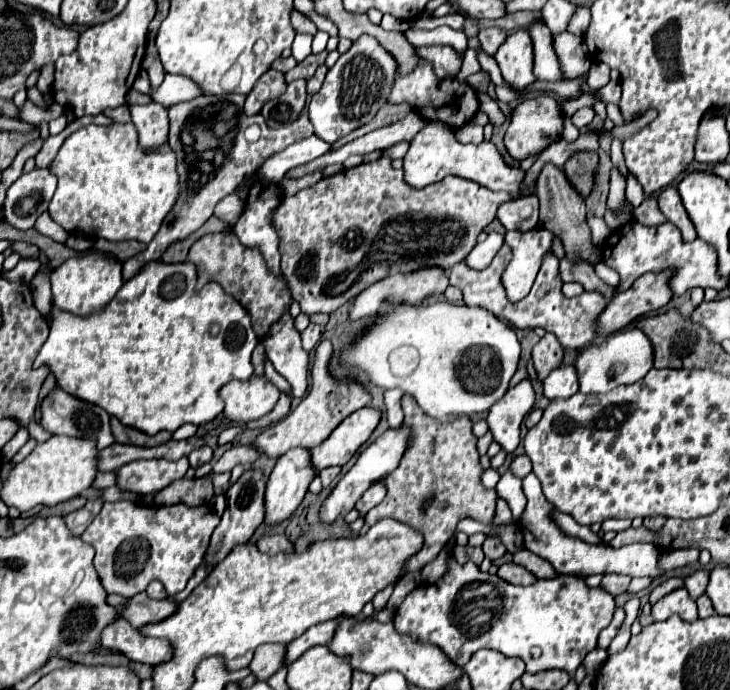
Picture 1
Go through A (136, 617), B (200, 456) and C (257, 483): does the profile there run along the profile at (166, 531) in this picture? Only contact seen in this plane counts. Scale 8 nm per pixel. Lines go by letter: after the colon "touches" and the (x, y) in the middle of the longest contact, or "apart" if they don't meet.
A: touches (135, 594)
B: apart
C: touches (210, 538)

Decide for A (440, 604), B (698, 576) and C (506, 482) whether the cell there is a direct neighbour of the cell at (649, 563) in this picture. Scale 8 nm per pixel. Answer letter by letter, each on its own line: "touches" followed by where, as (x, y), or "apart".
A: touches (571, 574)
B: apart
C: touches (525, 498)

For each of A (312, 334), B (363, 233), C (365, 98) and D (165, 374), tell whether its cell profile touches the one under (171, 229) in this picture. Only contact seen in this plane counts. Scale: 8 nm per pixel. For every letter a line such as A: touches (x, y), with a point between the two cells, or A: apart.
A: apart
B: apart
C: touches (310, 120)
D: touches (141, 267)

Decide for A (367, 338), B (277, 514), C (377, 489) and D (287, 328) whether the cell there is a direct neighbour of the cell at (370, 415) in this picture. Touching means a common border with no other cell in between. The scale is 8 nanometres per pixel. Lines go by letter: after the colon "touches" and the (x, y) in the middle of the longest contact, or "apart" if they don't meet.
A: apart
B: touches (311, 463)
C: apart
D: apart

